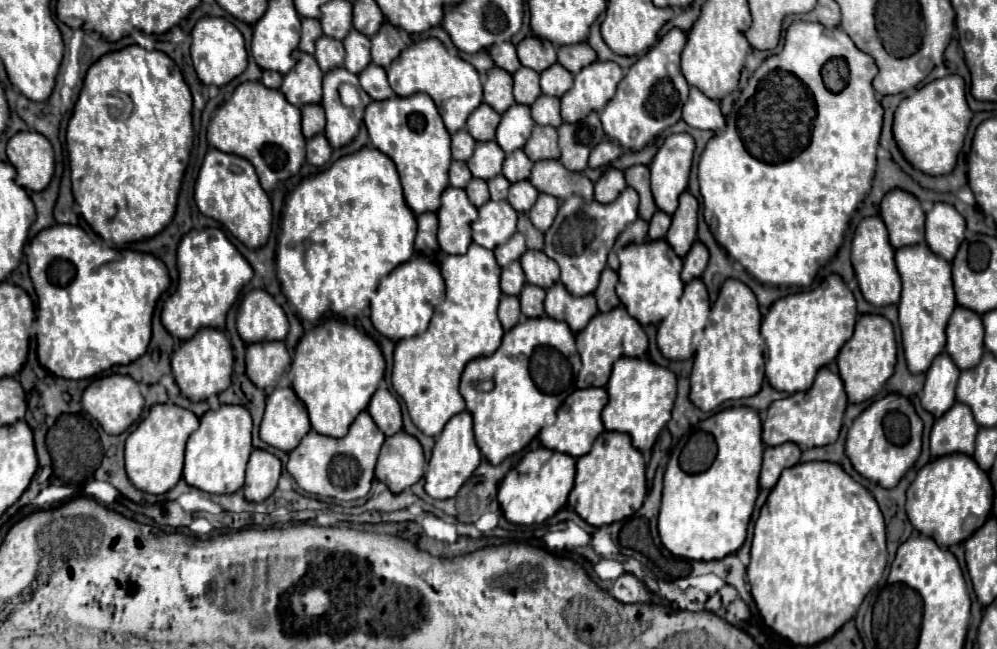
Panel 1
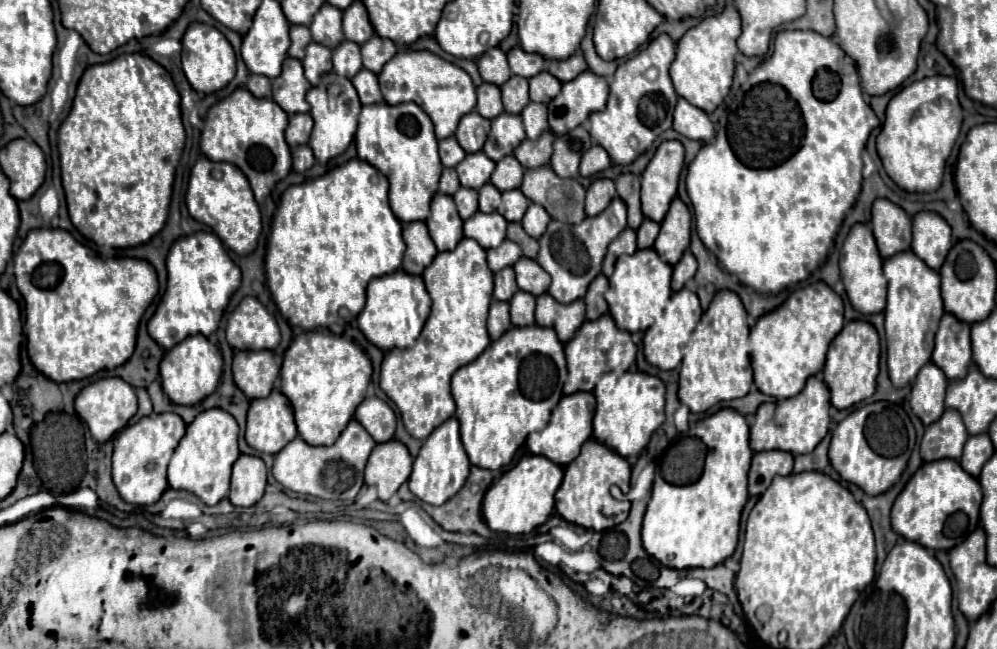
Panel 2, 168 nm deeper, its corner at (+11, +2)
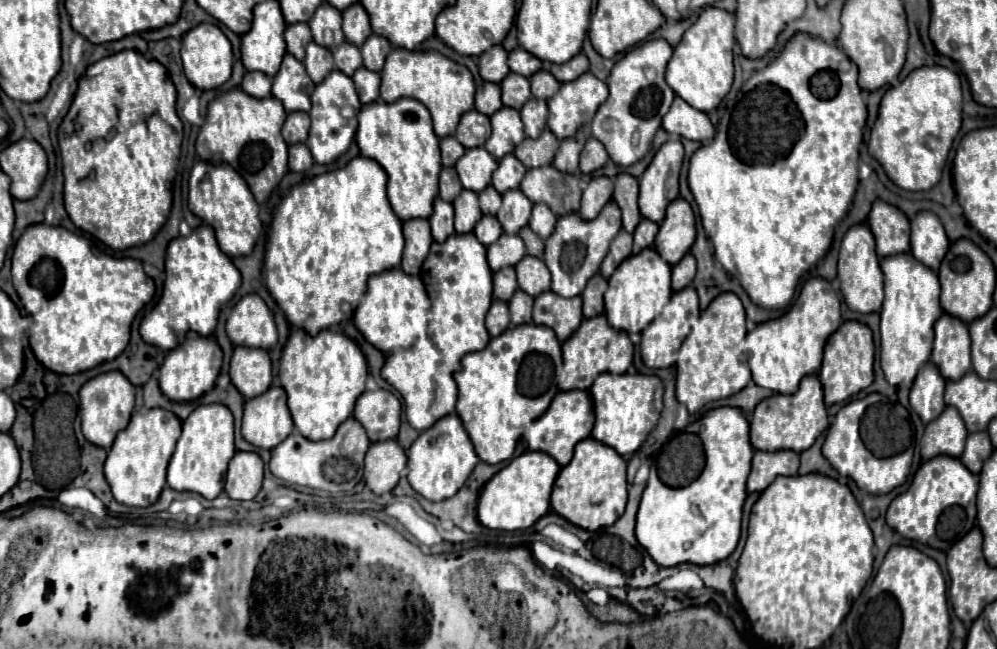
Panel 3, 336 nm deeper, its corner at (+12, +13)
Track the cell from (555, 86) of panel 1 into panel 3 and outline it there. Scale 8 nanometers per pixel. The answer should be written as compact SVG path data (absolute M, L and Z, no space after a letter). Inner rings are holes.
M545 69L537 71L531 77L531 93L533 93L533 97L539 97L539 99L551 99L557 93L559 85L561 83Z

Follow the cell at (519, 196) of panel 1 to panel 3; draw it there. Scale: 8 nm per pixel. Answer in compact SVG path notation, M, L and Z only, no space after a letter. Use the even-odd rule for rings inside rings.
M511 189L503 193L503 205L497 213L497 219L505 233L519 233L521 227L527 225L533 203L521 193L521 189Z

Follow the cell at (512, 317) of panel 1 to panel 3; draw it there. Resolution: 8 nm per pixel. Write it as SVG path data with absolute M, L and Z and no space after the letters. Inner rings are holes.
M495 299L491 303L491 309L487 311L487 319L485 319L485 325L487 325L487 331L489 335L499 335L501 331L505 331L505 327L511 325L509 321L509 307L505 301L499 301Z

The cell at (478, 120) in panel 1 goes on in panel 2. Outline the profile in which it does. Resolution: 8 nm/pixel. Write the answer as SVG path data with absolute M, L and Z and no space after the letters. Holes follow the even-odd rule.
M470 112L460 120L456 138L458 144L466 150L466 154L474 154L482 150L488 132L490 132L490 120L482 118L478 112Z

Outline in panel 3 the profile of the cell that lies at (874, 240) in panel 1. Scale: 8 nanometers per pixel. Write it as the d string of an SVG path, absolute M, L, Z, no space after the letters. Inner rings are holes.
M853 225L843 237L841 249L839 249L839 281L841 281L841 293L851 311L859 313L871 313L879 311L883 303L883 275L879 267L879 257L875 253L875 239L867 225Z

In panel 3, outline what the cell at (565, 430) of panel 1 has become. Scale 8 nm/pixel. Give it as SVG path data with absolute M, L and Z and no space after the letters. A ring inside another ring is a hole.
M573 389L573 391L559 391L555 395L553 403L549 405L549 409L545 411L545 415L541 415L539 419L535 419L533 423L532 421L531 423L527 423L523 427L523 433L527 428L527 431L525 431L525 441L527 441L527 445L529 445L531 451L543 451L543 453L551 455L563 467L563 465L567 465L571 461L573 447L581 439L585 439L585 437L591 435L593 423L595 423L595 415L593 415L589 393Z

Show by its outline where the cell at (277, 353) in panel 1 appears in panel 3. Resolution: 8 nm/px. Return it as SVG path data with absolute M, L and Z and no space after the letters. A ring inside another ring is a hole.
M235 347L229 375L233 385L241 391L245 399L253 395L261 395L261 391L269 389L273 379L271 357L265 349Z

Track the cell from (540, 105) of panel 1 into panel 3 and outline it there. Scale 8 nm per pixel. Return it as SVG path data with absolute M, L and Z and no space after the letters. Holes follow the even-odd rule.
M531 97L521 107L521 119L525 125L525 135L537 137L545 129L545 123L547 123L547 101Z

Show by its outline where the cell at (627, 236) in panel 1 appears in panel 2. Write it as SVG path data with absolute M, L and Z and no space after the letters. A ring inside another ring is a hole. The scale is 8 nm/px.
M626 228L626 230L610 244L608 254L606 254L606 258L604 258L602 274L604 274L606 278L610 278L610 274L612 274L612 270L614 270L614 262L618 260L618 256L622 256L622 254L634 254L634 250L636 250L636 232L630 230L630 228Z

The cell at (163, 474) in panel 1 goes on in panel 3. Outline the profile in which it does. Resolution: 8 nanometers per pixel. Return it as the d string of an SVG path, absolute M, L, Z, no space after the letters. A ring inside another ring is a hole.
M145 409L131 415L129 425L117 433L113 447L105 461L105 477L111 485L111 493L119 503L147 507L157 501L165 487L167 463L175 451L175 443L181 435L181 419L167 409Z

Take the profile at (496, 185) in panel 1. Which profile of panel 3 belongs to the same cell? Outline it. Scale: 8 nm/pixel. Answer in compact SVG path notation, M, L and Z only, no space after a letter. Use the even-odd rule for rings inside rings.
M493 185L485 187L481 193L479 193L479 205L481 205L481 211L485 215L497 215L499 207L501 207L501 193L495 191Z

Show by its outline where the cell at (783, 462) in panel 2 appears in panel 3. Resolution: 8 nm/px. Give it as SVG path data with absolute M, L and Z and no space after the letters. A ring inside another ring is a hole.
M789 449L755 451L753 465L747 479L747 491L763 491L779 475L797 475L799 455Z

